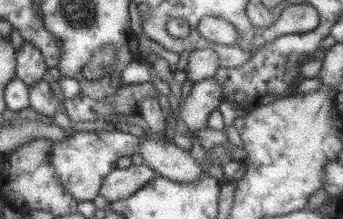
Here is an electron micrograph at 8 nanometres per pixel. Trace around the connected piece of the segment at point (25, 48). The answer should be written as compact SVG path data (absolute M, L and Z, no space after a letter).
M25 41L16 52L16 77L31 87L51 74L42 51Z

